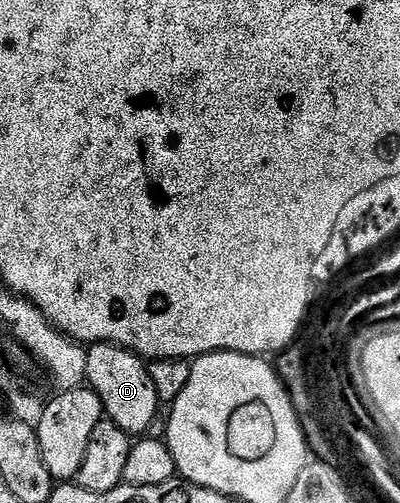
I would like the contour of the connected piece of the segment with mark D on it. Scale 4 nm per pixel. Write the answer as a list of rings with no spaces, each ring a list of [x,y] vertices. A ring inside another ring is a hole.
[[[117,344],[88,345],[85,375],[88,387],[99,394],[107,419],[115,422],[115,426],[130,438],[144,437],[148,433],[145,431],[157,420],[157,407],[161,400],[157,397],[157,384],[148,367],[150,365],[129,348],[120,348]]]

